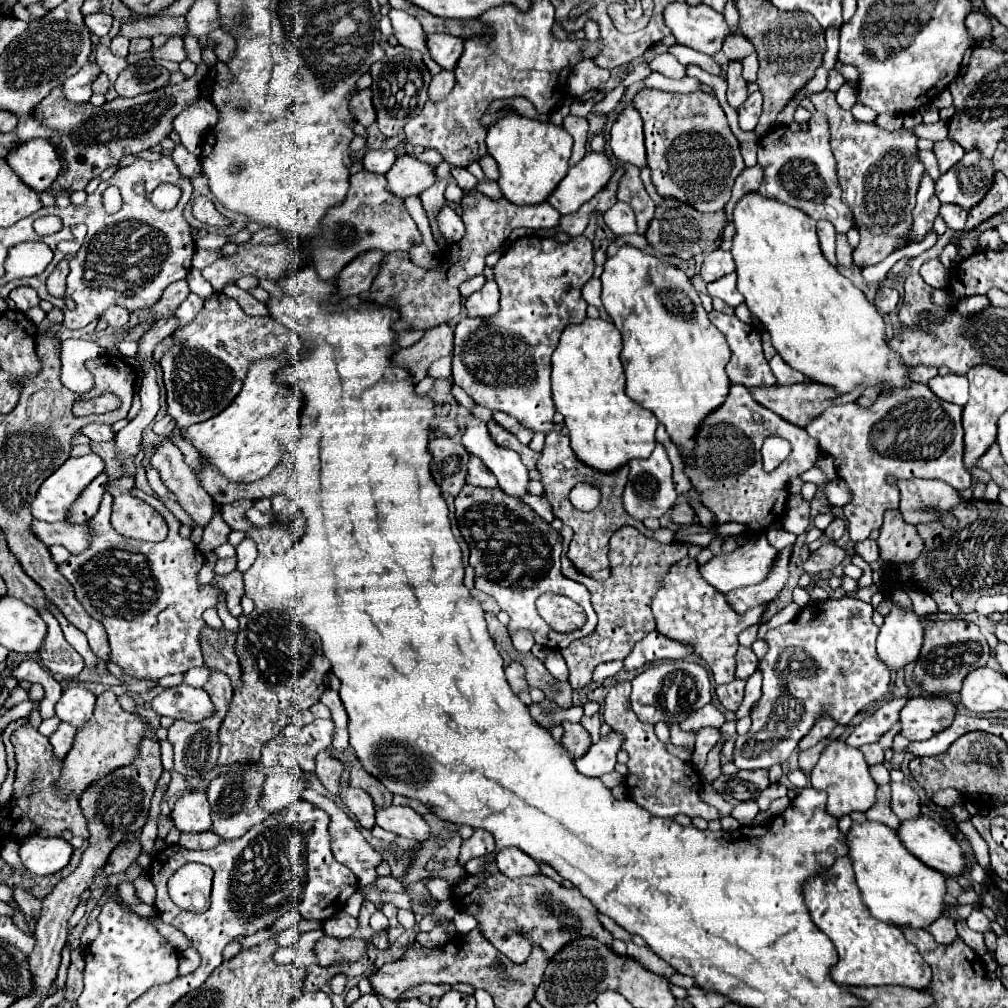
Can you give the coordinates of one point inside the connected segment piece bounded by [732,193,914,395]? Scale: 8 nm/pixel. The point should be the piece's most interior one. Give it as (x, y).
(819, 322)

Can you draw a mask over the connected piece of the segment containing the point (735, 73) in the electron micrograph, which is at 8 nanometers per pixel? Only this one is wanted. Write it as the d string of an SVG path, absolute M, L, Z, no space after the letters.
M730 61L728 63L726 81L728 81L728 103L734 109L738 109L748 97L748 87L746 87L746 81L742 79L742 65L740 65L740 61Z

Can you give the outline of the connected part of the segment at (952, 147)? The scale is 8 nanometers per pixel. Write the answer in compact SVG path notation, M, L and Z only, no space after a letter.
M944 139L944 141L936 141L934 143L934 153L938 157L938 165L940 165L940 171L946 173L952 165L956 165L960 161L960 157L964 155L964 149L952 141L952 139Z

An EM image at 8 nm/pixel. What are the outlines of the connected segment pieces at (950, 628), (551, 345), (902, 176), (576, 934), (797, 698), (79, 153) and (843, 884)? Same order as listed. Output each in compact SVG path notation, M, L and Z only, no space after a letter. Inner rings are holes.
M922 617L924 623L924 645L918 655L914 673L918 685L924 687L924 695L950 695L960 691L964 677L978 667L984 667L990 657L990 647L974 623L960 619L954 621L932 621Z
M584 235L572 237L570 243L562 245L552 237L520 237L500 257L494 267L494 279L500 287L500 311L492 317L460 319L454 329L454 355L452 355L452 377L474 403L492 411L504 411L516 417L524 427L534 433L550 433L554 423L554 401L550 389L550 357L558 345L562 329L578 325L586 319L588 303L582 299L582 287L594 273L594 251L590 239Z
M822 91L812 95L814 107L830 121L830 145L838 161L838 179L842 199L850 205L856 223L868 225L872 233L904 235L912 225L912 209L916 205L916 189L924 173L924 165L916 157L918 137L914 131L886 131L876 123L862 123L836 103L836 93Z
M488 863L488 865L484 865L484 869L480 873L466 875L466 877L462 877L462 881L458 881L452 887L452 901L458 911L470 913L478 921L478 929L484 935L484 939L488 939L502 955L506 955L510 961L514 961L518 965L528 959L530 945L534 945L534 943L542 945L542 949L548 953L548 959L552 959L568 943L580 939L580 936L593 937L608 947L612 945L613 936L597 920L597 911L592 903L576 887L570 887L570 889L562 887L546 875L508 879L498 871L498 867L494 863ZM516 929L526 929L526 935L516 933Z
M852 597L828 599L820 603L810 603L798 613L794 621L778 629L770 629L764 635L764 641L768 643L768 653L758 663L758 669L762 671L762 697L752 711L752 727L748 735L742 739L742 743L738 743L732 753L732 763L736 767L756 771L768 769L776 763L784 763L820 715L830 715L838 723L848 725L856 713L870 707L888 693L890 671L876 653L878 627L872 621L872 613L874 609L870 603ZM782 693L786 693L786 701L780 701Z
M200 63L196 73L178 85L166 85L162 89L138 95L134 99L118 97L106 103L104 107L94 107L92 103L72 105L60 95L60 87L56 87L50 93L50 125L60 135L68 171L58 175L50 189L52 195L56 195L62 189L80 191L90 179L98 177L106 167L116 165L124 155L150 149L162 139L166 139L172 131L174 117L200 97L200 81L208 73L208 69L210 67L206 63Z
M840 857L826 877L820 875L808 881L804 885L804 899L812 921L832 939L838 951L838 963L832 969L832 979L838 985L900 985L916 991L930 987L932 971L918 949L906 941L902 929L874 919L868 909L864 909L864 901L860 901L860 891L856 889L850 857Z

